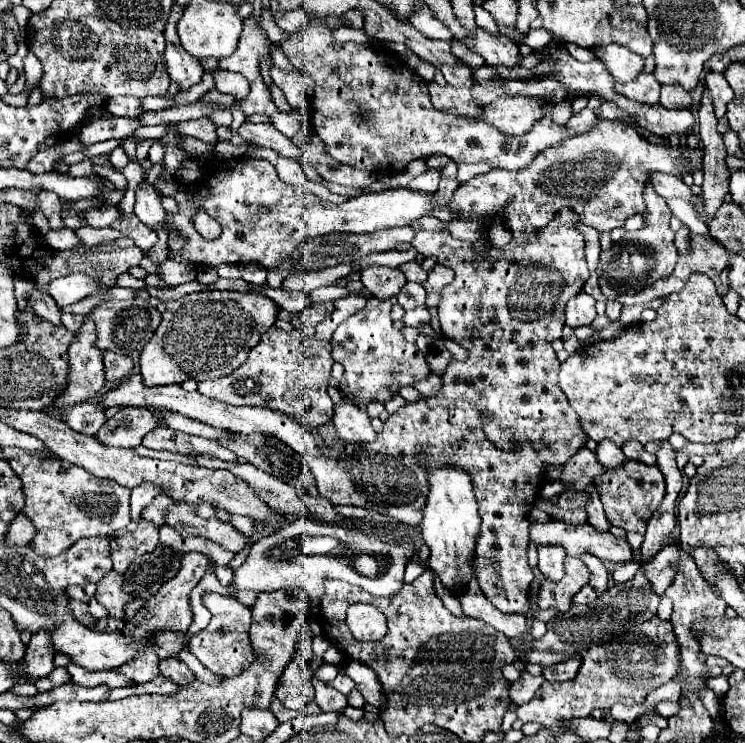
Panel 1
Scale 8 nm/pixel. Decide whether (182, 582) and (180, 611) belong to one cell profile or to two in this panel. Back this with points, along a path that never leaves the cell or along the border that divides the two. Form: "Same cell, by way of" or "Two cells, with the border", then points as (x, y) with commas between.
Same cell, by way of (174, 595)

